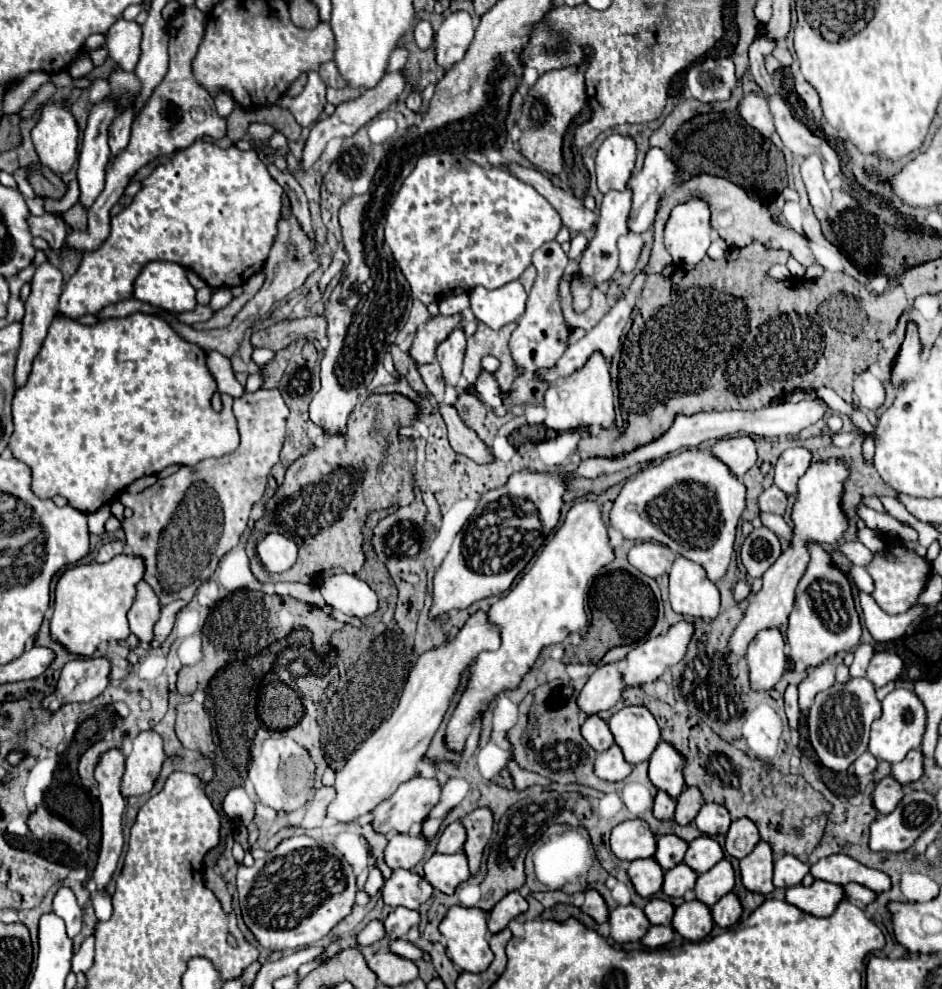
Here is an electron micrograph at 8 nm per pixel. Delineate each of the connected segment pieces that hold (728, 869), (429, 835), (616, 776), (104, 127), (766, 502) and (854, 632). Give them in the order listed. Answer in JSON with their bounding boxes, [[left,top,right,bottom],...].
[[694,859,734,907],[422,817,442,843],[594,745,632,781],[78,99,116,209],[758,487,786,515],[786,543,862,669]]

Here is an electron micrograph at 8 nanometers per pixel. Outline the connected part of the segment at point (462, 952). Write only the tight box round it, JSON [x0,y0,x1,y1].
[440,907,494,973]

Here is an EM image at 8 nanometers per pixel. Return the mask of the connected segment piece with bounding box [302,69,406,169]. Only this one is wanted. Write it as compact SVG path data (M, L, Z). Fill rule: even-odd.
M400 69L400 71L396 71L396 73L388 73L374 89L364 91L360 99L350 101L350 103L342 103L342 105L336 107L336 113L334 113L334 115L316 121L316 123L312 125L312 129L310 129L310 137L308 137L308 143L306 143L306 147L304 147L302 165L304 165L306 169L310 169L310 167L316 163L316 159L320 157L320 153L324 151L324 147L326 147L326 143L328 143L330 139L334 139L334 137L352 137L362 125L366 125L368 121L372 121L376 115L384 113L390 105L394 105L394 103L398 101L398 97L402 95L404 87L406 87L404 69Z

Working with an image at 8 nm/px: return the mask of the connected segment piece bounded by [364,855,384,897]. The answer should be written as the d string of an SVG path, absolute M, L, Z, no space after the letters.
M372 855L368 857L368 863L370 863L370 875L368 875L368 881L366 881L364 891L366 891L366 895L368 895L368 897L374 897L374 895L378 895L378 891L382 889L384 879L382 879L380 871L374 867L374 857L372 857Z

